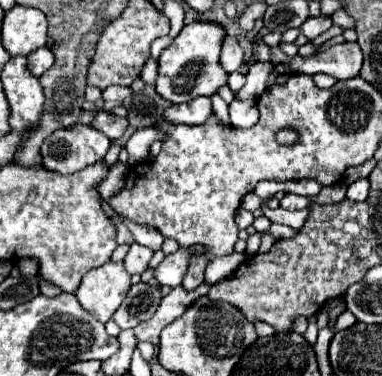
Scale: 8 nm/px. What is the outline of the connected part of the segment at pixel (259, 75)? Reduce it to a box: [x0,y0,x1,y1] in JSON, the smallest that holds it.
[234,61,274,101]

